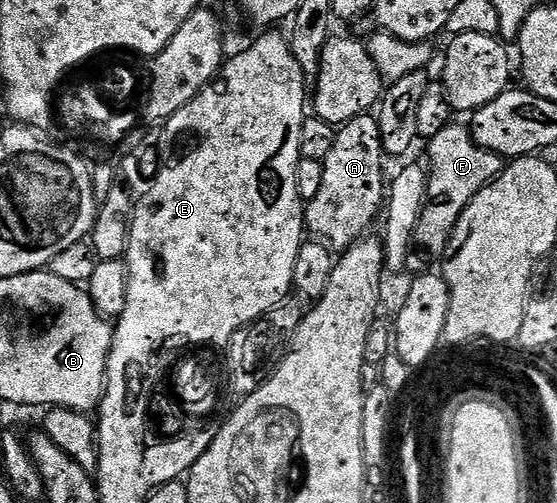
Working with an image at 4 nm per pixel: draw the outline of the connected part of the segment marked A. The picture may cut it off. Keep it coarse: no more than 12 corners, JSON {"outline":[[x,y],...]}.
{"outline":[[373,114],[337,128],[304,227],[334,249],[367,234],[388,191]]}

